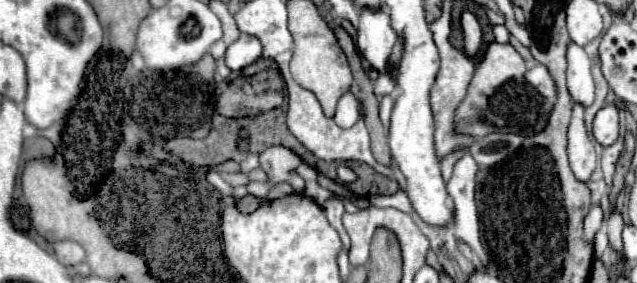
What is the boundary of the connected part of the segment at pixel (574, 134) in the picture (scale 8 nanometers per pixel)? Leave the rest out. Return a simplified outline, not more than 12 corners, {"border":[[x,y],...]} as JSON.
{"border":[[574,103],[568,127],[568,159],[586,183],[596,167],[584,127],[582,103]]}

